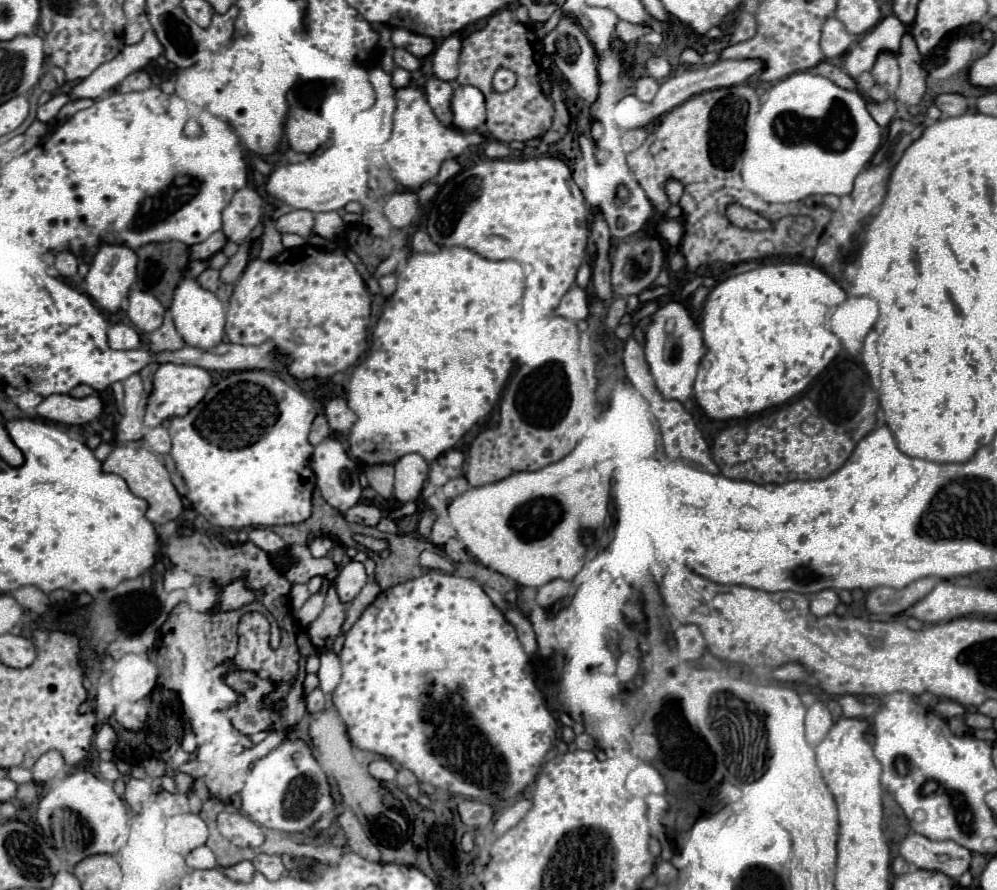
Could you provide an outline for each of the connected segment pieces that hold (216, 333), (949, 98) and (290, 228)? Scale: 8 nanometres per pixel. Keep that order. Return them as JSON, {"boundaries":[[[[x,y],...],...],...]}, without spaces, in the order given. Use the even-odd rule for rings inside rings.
{"boundaries":[[[[182,278],[174,290],[172,304],[170,304],[170,314],[176,324],[176,330],[180,336],[186,340],[188,346],[196,348],[212,348],[220,344],[224,336],[224,324],[226,324],[226,306],[222,300],[216,298],[214,292],[202,288],[196,278]]],[[[940,94],[934,102],[944,116],[960,116],[968,110],[970,102],[964,96],[958,94]]],[[[292,210],[276,220],[280,234],[298,234],[308,240],[314,234],[314,214],[310,210]]]]}

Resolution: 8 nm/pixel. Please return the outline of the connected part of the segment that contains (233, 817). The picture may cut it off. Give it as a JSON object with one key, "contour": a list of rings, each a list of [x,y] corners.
{"contour":[[[220,812],[218,814],[218,832],[224,838],[228,838],[232,844],[242,846],[242,848],[258,848],[264,842],[262,826],[244,814]]]}

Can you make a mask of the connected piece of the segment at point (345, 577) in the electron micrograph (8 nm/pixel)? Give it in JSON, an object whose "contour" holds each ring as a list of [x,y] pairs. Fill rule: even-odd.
{"contour":[[[350,560],[348,564],[342,566],[340,576],[338,576],[338,580],[336,580],[338,598],[340,598],[344,604],[352,602],[352,600],[358,596],[358,592],[362,590],[362,586],[366,584],[366,580],[368,580],[368,576],[366,576],[366,572],[364,572],[364,566],[362,566],[360,562],[352,562],[352,560]]]}

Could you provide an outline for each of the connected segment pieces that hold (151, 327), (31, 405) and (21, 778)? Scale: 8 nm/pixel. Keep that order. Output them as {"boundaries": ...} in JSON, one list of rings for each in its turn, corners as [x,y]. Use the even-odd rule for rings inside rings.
{"boundaries":[[[[132,288],[128,294],[126,314],[138,330],[154,332],[162,324],[164,306],[152,294],[142,292],[140,288]]],[[[26,390],[26,392],[22,392],[22,394],[16,398],[16,404],[18,404],[24,412],[34,410],[40,402],[42,402],[42,396],[40,396],[38,392],[34,392],[34,390]]],[[[10,768],[10,780],[16,784],[24,784],[32,780],[32,772],[28,768]]]]}

